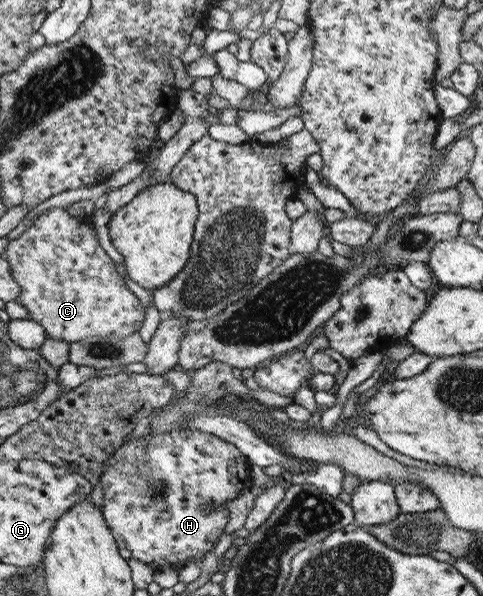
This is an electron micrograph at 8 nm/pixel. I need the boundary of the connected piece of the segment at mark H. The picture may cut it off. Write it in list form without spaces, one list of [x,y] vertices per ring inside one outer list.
[[[187,429],[174,432],[165,432],[165,434],[147,434],[145,438],[131,439],[115,452],[115,456],[111,456],[105,464],[103,464],[103,474],[101,474],[101,486],[104,490],[104,508],[103,516],[111,534],[115,538],[118,548],[128,548],[131,556],[147,563],[155,570],[173,569],[176,571],[185,568],[191,562],[197,562],[201,556],[205,556],[213,548],[213,544],[217,542],[223,534],[223,529],[229,522],[228,511],[225,510],[225,503],[237,498],[240,494],[247,490],[252,484],[247,472],[249,468],[249,460],[239,449],[230,442],[209,434],[199,429]]]

